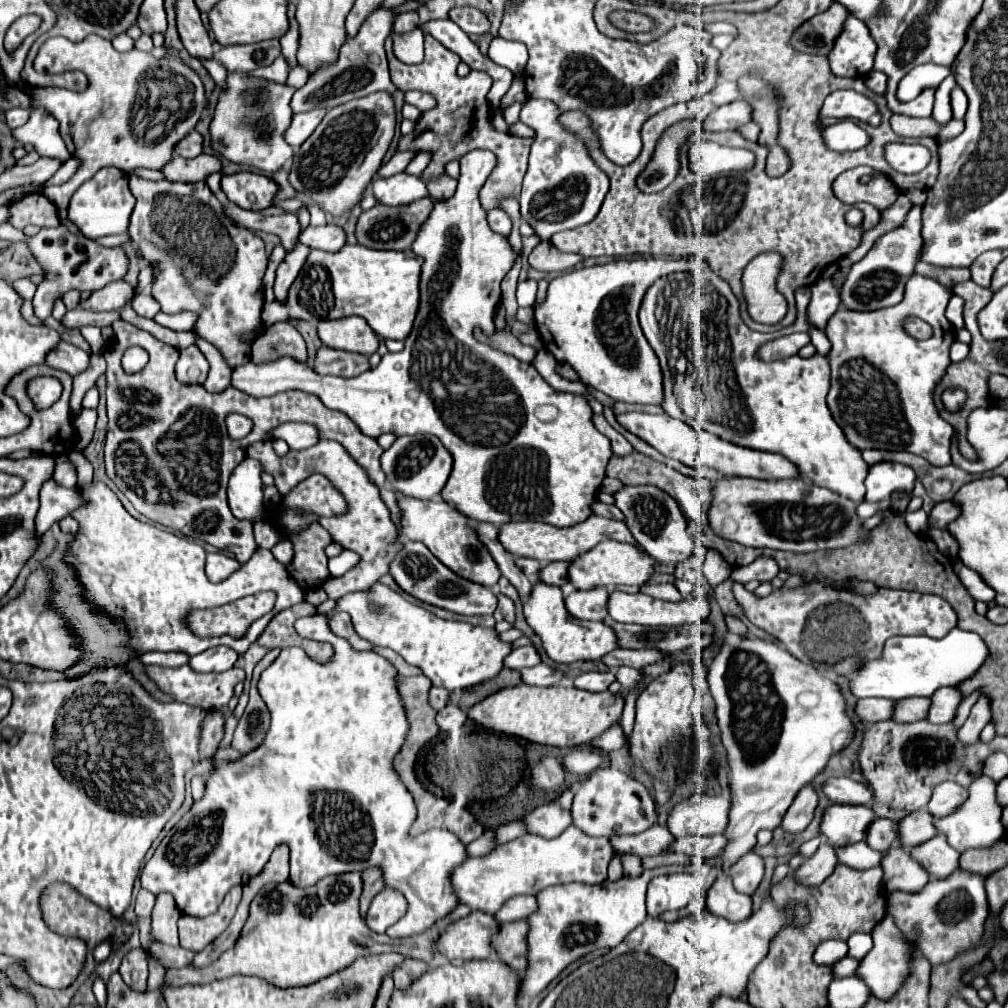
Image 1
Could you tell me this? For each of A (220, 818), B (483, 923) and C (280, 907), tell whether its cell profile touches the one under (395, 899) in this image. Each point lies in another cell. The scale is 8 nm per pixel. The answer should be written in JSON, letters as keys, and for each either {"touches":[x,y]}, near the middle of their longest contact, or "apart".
{"A":{"touches":[405,899]},"B":"apart","C":{"touches":[369,927]}}

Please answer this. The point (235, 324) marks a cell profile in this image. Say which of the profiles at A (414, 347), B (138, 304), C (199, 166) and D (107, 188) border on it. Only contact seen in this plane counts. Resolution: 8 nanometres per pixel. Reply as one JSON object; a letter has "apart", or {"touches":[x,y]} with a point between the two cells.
{"A":{"touches":[241,364]},"B":{"touches":[157,301]},"C":{"touches":[184,181]},"D":{"touches":[134,202]}}

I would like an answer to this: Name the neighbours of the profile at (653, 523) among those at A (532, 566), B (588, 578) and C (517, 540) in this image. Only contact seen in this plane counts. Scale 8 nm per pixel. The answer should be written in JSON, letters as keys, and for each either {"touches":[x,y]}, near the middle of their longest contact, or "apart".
{"A":"apart","B":{"touches":[647,552]},"C":{"touches":[629,531]}}

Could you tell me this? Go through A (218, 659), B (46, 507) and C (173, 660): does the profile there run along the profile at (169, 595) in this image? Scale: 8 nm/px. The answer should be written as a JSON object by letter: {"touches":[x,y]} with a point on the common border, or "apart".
{"A":{"touches":[215,646]},"B":{"touches":[82,505]},"C":{"touches":[167,651]}}

